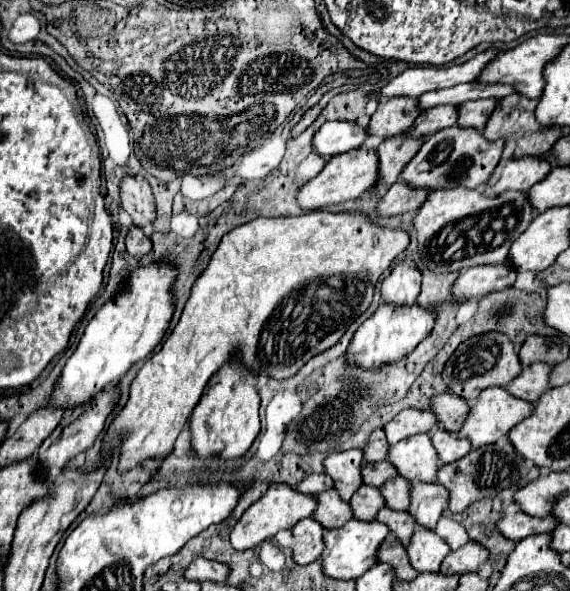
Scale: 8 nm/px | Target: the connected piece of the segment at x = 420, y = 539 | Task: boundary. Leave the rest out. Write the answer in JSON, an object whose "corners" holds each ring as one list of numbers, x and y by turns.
{"corners":[[417,527,417,531,411,537,411,543,407,547,411,565,423,573,423,571,439,571,443,559,451,553,449,543,439,537,431,529]]}

